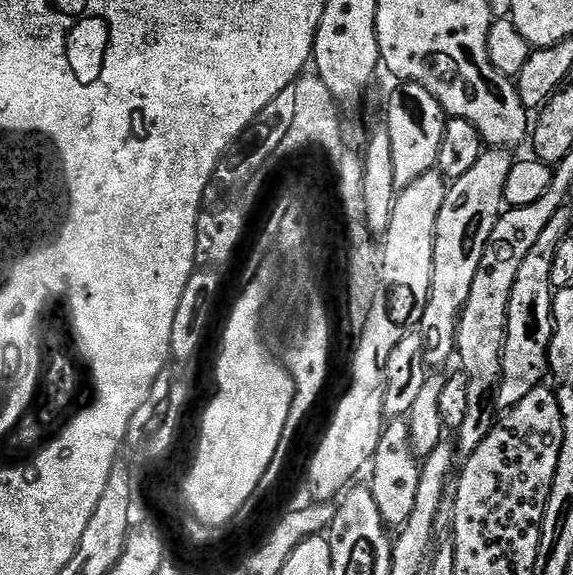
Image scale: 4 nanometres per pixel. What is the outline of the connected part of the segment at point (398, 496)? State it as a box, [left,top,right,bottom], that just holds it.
[370,419,421,529]

